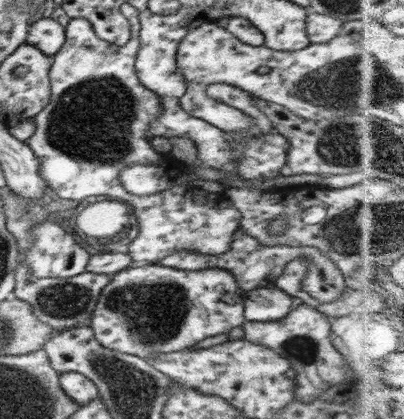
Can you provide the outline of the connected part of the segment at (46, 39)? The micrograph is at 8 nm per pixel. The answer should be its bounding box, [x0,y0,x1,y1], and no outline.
[25,18,65,56]

